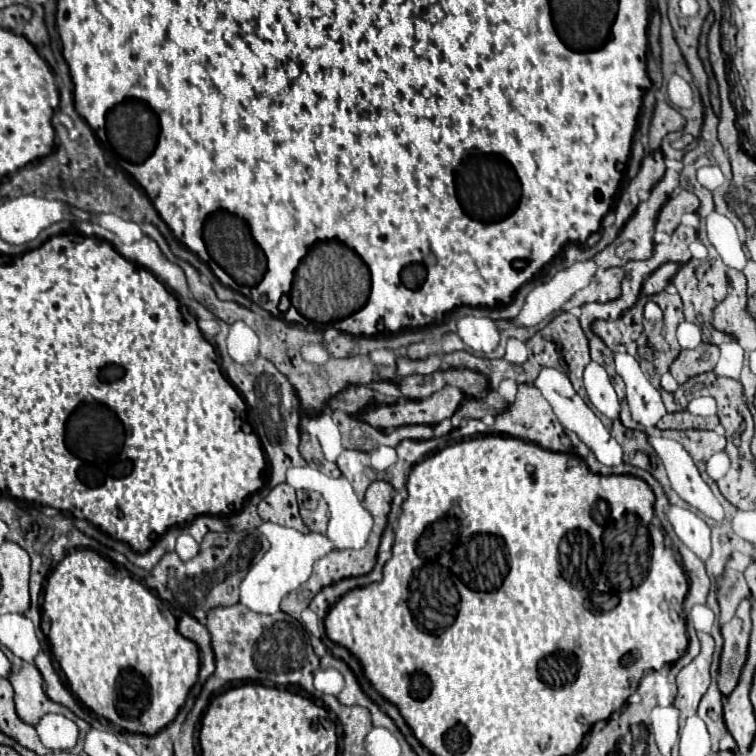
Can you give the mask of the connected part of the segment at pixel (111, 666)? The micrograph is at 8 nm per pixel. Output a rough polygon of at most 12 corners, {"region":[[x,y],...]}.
{"region":[[71,549],[43,613],[69,689],[155,735],[199,649],[119,565]]}

